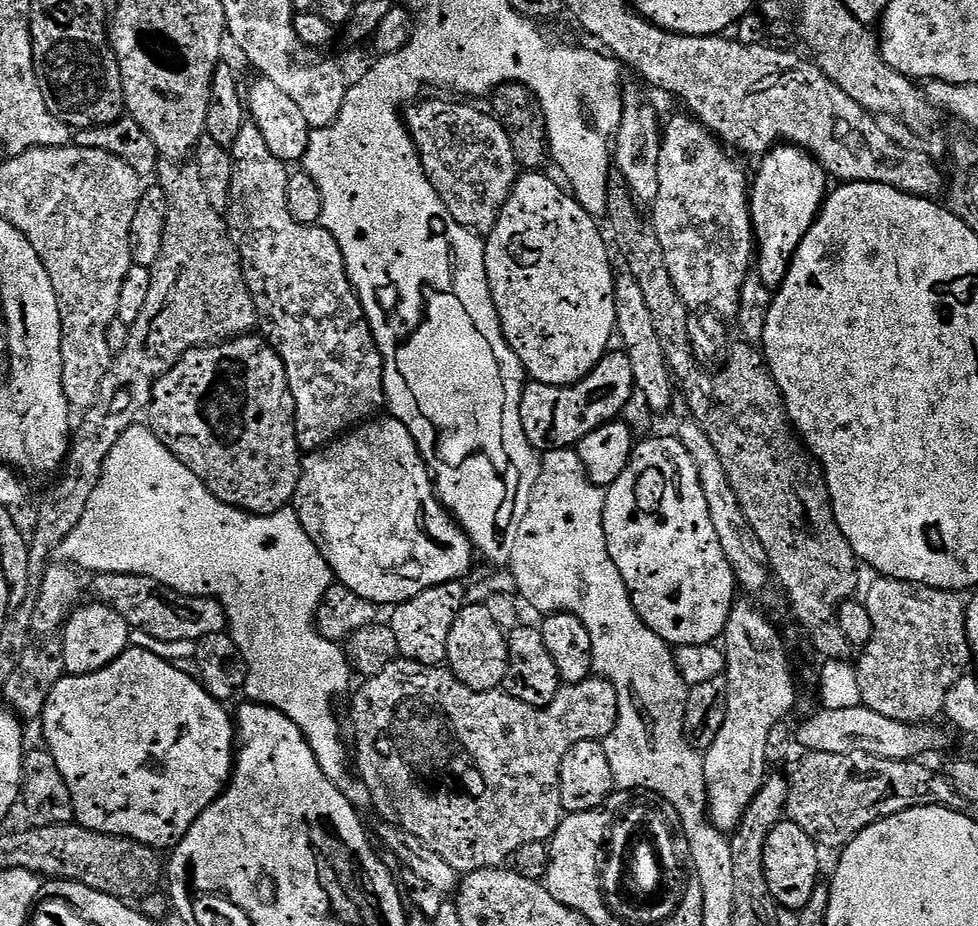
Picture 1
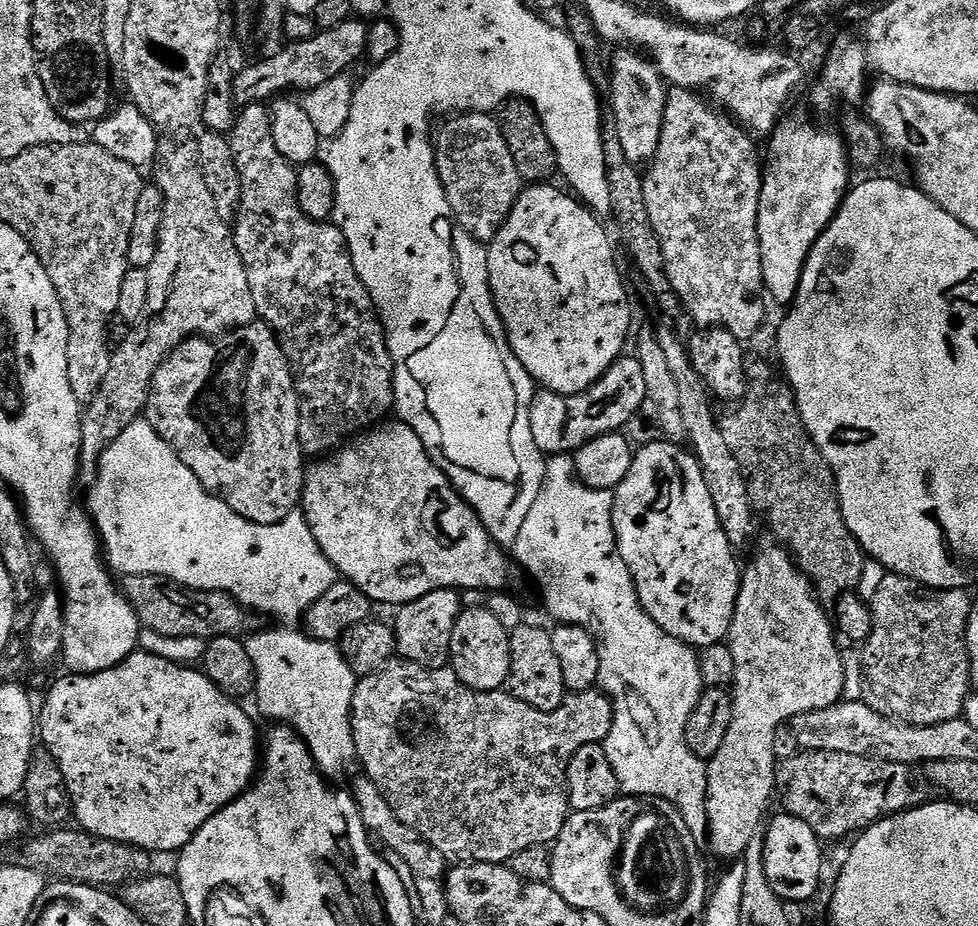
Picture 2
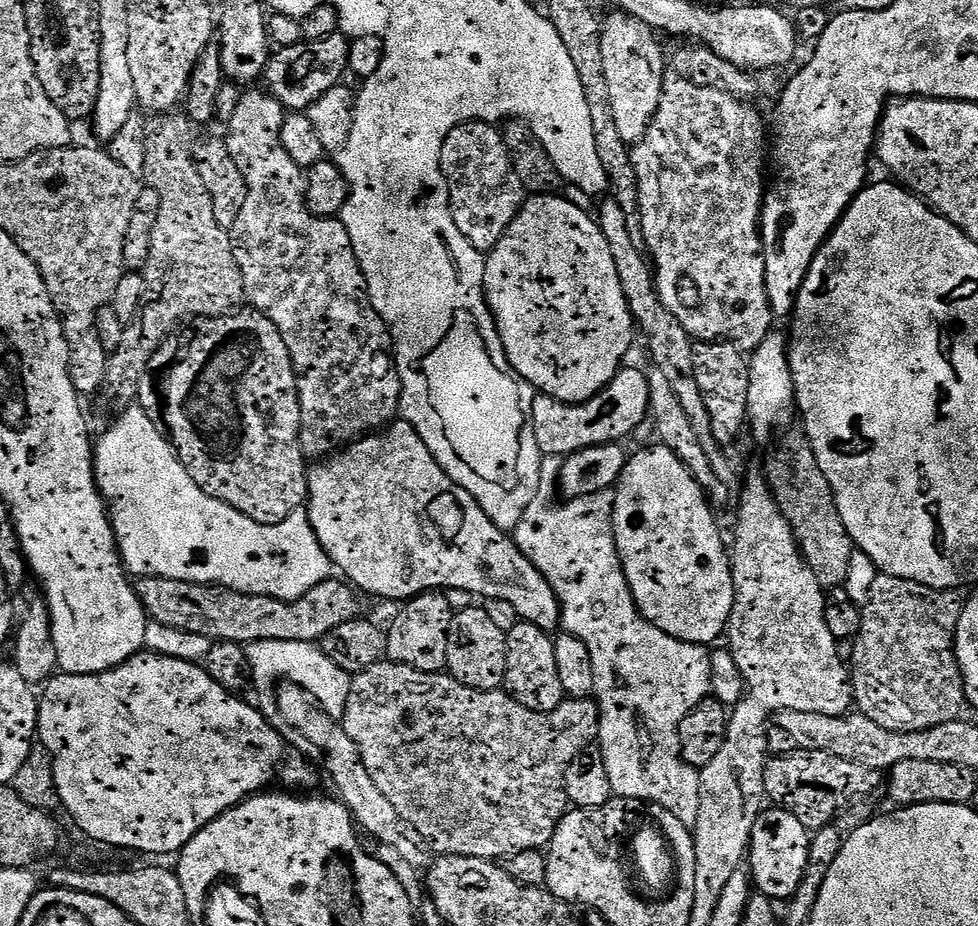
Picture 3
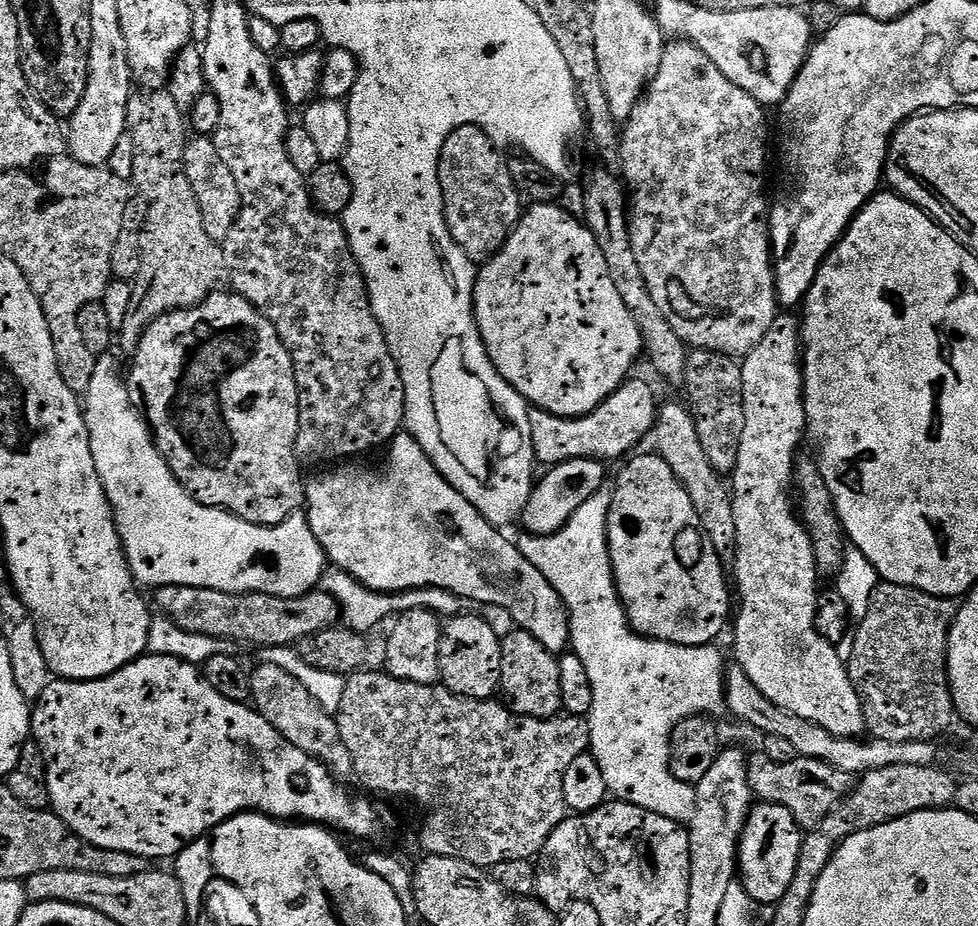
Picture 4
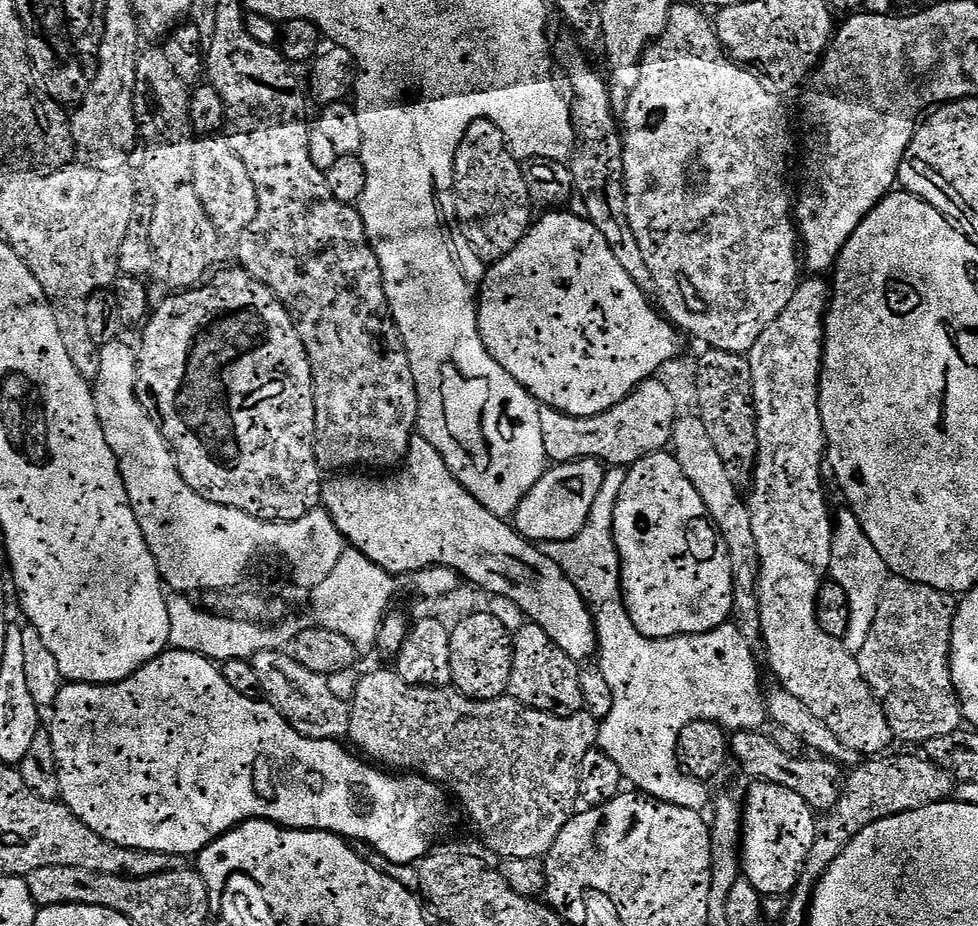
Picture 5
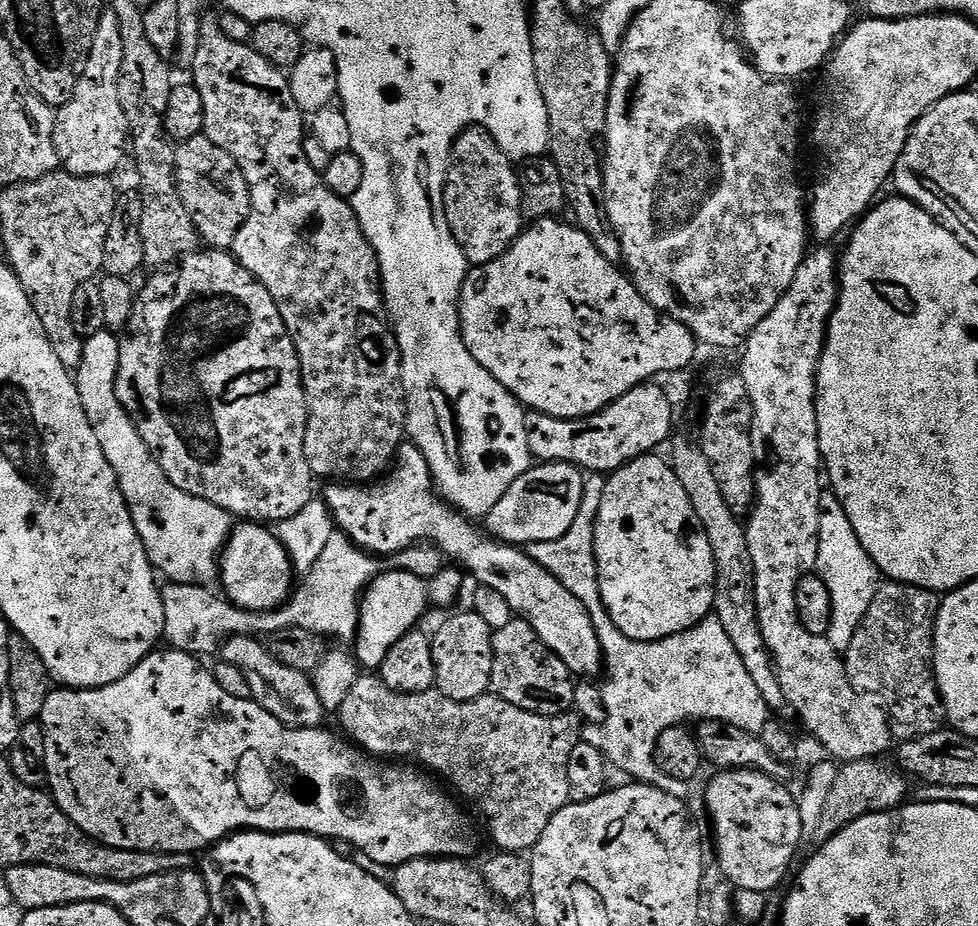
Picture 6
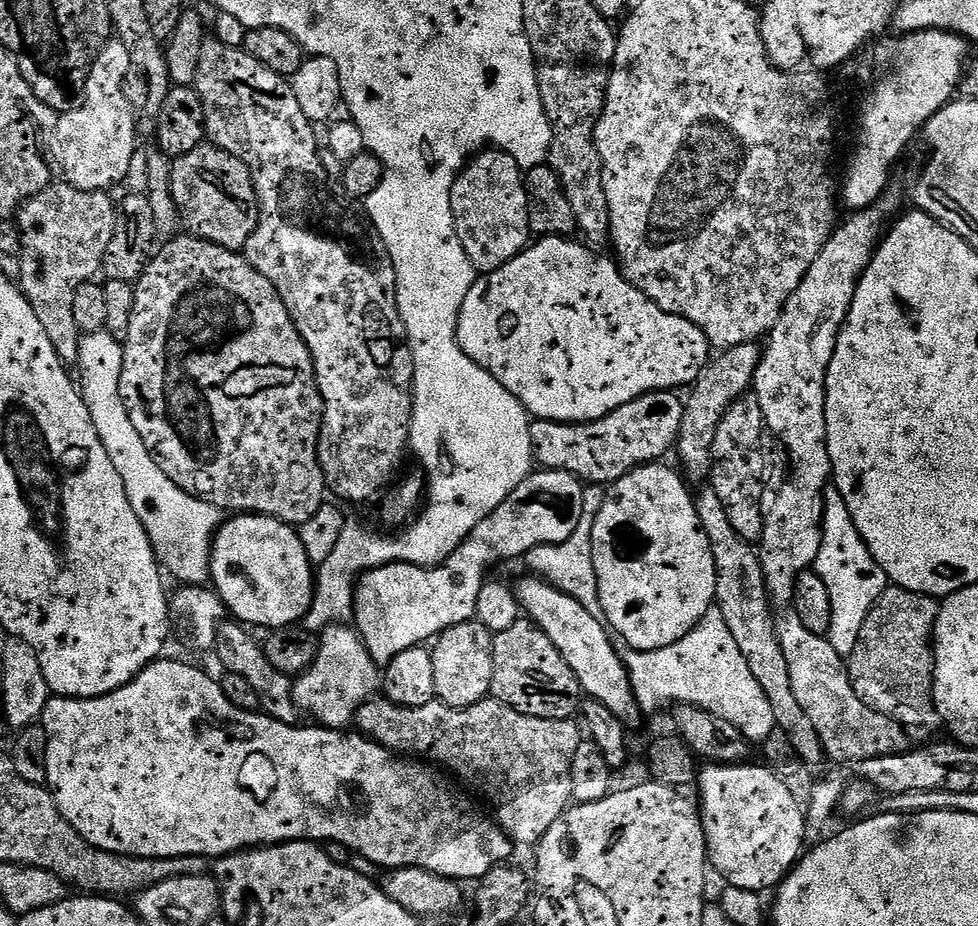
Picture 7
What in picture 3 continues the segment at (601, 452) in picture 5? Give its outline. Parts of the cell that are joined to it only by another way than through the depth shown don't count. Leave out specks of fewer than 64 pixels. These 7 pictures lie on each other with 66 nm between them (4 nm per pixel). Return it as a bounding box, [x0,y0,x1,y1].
[530,367,650,458]

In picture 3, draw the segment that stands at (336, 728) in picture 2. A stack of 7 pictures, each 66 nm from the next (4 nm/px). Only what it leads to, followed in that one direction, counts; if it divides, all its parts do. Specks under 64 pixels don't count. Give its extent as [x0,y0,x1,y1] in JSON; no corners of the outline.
[247,641,352,717]

